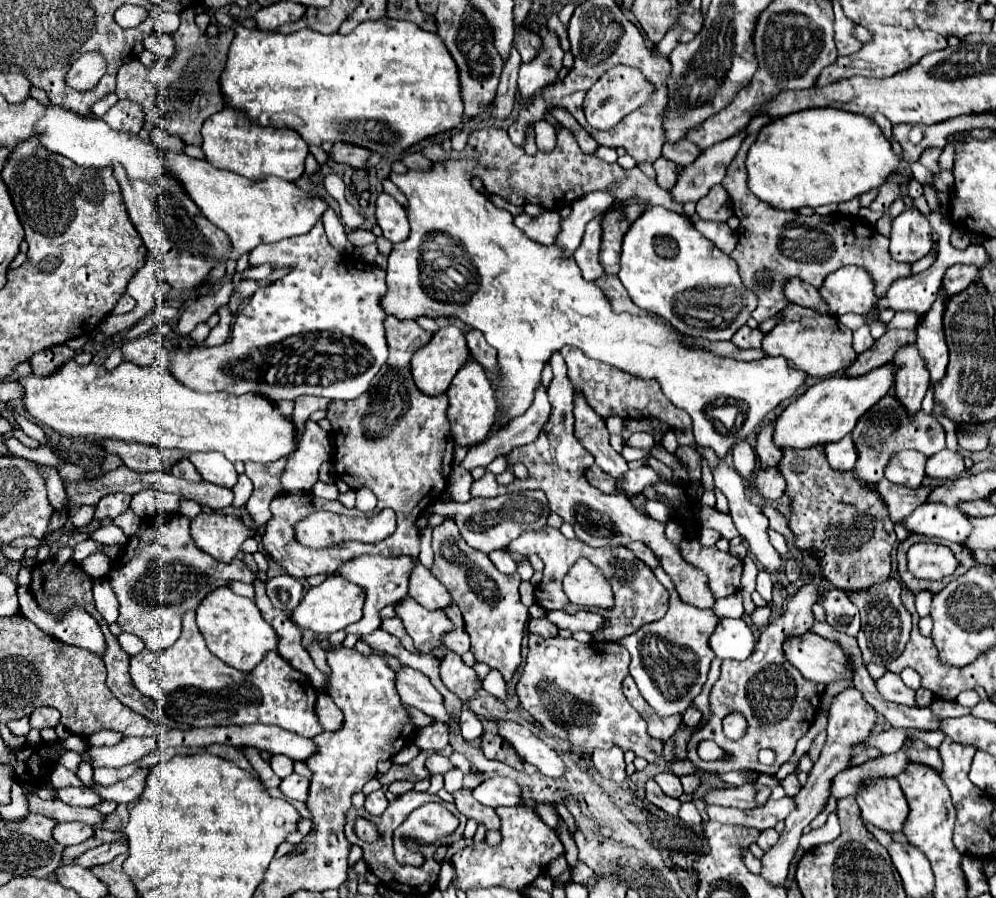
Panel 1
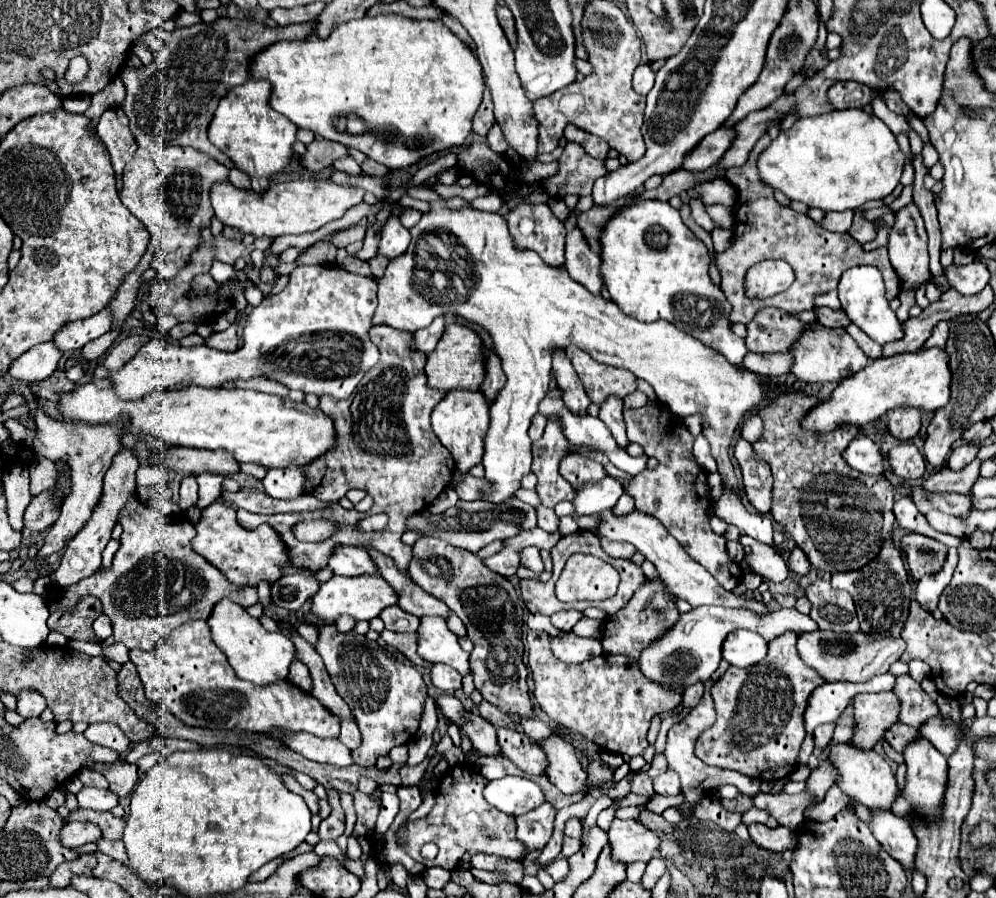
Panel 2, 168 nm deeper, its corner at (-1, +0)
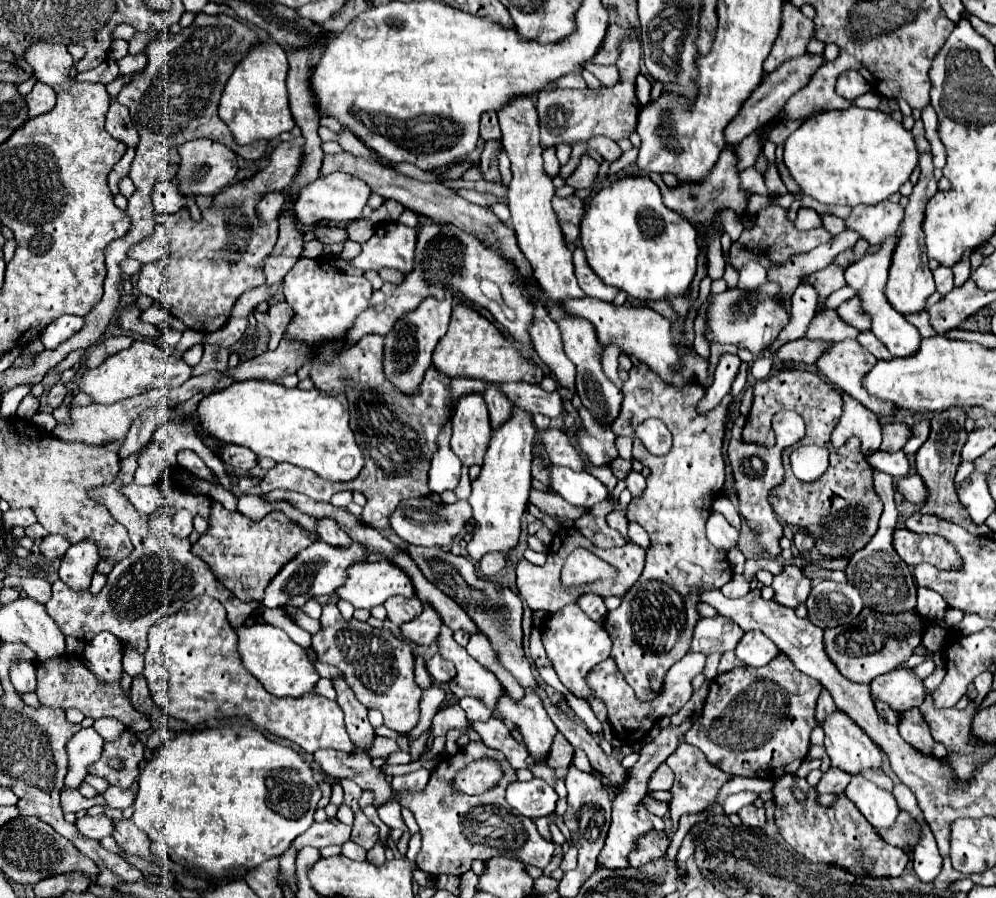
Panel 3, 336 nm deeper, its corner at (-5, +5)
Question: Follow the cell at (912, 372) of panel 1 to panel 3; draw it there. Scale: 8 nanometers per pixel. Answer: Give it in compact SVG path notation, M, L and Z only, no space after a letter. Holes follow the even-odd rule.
M884 424L882 426L882 452L898 452L910 438L910 428L906 424Z

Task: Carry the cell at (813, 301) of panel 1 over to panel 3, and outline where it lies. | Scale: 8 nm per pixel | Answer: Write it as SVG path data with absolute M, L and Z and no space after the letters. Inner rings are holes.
M854 296L854 298L846 300L844 304L840 304L838 314L840 314L840 318L844 318L850 326L854 326L858 330L868 330L870 324L872 324L870 316L862 310L862 302L860 302L858 296Z

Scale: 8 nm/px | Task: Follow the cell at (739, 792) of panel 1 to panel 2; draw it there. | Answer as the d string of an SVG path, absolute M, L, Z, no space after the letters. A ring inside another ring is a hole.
M804 791L798 795L758 793L752 797L752 803L754 803L754 807L768 811L782 827L788 827L792 831L796 831L804 823L804 815L802 815L802 807L806 807Z

